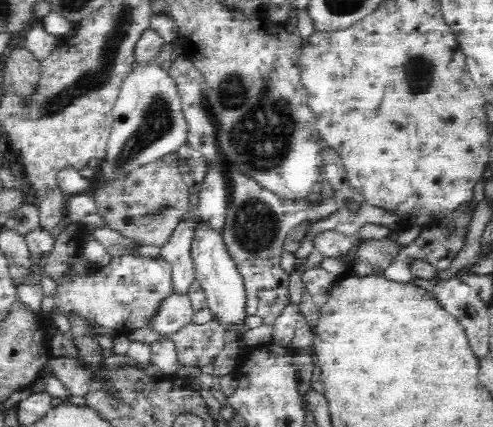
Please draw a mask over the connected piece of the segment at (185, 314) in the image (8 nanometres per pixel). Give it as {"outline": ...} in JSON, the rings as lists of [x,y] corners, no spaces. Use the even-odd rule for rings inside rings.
{"outline":[[[174,292],[162,303],[158,317],[155,318],[154,330],[168,336],[180,331],[192,323],[195,308],[188,292]]]}

